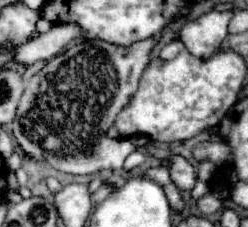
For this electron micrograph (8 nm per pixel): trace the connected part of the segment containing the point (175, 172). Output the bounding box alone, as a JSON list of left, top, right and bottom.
[165,154,197,192]

